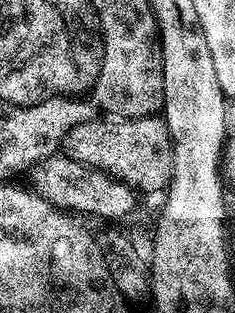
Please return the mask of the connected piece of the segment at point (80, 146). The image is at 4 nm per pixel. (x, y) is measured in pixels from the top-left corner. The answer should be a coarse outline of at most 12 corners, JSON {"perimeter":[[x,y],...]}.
{"perimeter":[[159,116],[97,117],[61,150],[139,192],[171,184]]}

